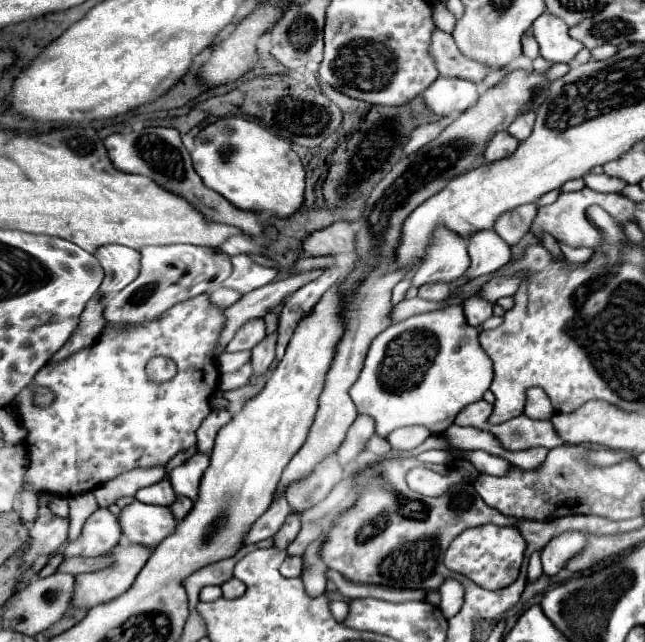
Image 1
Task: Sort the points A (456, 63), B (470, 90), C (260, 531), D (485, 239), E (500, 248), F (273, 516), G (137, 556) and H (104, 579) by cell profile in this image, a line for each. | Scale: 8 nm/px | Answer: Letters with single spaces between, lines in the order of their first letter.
A
B
C F
D E
G H

